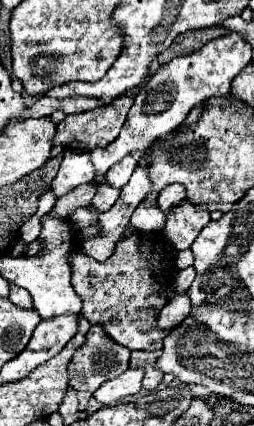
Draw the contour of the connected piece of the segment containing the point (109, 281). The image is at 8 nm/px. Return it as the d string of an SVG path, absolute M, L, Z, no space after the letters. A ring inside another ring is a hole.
M147 232L129 234L127 238L117 242L117 252L107 262L97 262L91 256L85 256L83 250L77 248L71 254L71 270L73 270L73 288L83 298L81 314L91 324L103 326L105 334L113 342L127 346L129 350L161 350L163 348L163 338L171 330L157 328L157 316L159 316L159 310L169 302L163 292L167 288L167 280L171 278L171 274L175 274L175 248L161 234L147 234ZM145 240L153 242L153 248L149 254L143 254L139 250L139 244Z

